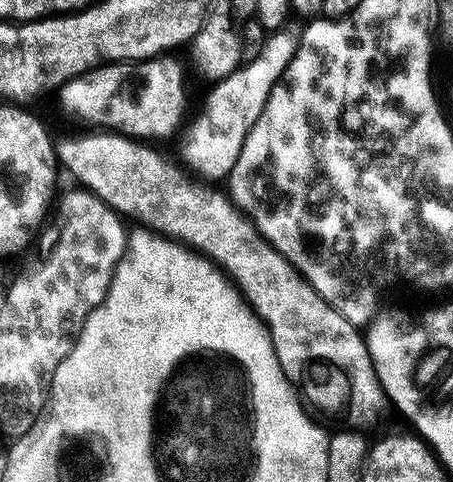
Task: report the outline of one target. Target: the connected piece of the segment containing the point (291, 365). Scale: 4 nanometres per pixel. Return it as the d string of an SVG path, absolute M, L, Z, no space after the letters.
M90 132L88 136L59 141L56 158L79 181L79 185L97 195L99 201L115 213L138 219L139 225L181 242L221 267L270 331L280 368L311 411L319 410L326 418L343 418L351 431L367 432L372 429L381 420L382 413L388 410L388 399L376 376L374 361L366 351L366 340L359 327L348 324L336 308L329 306L307 284L302 273L258 233L252 221L234 206L223 191L220 193L205 183L188 180L177 165L172 166L148 146L151 145L113 132Z

